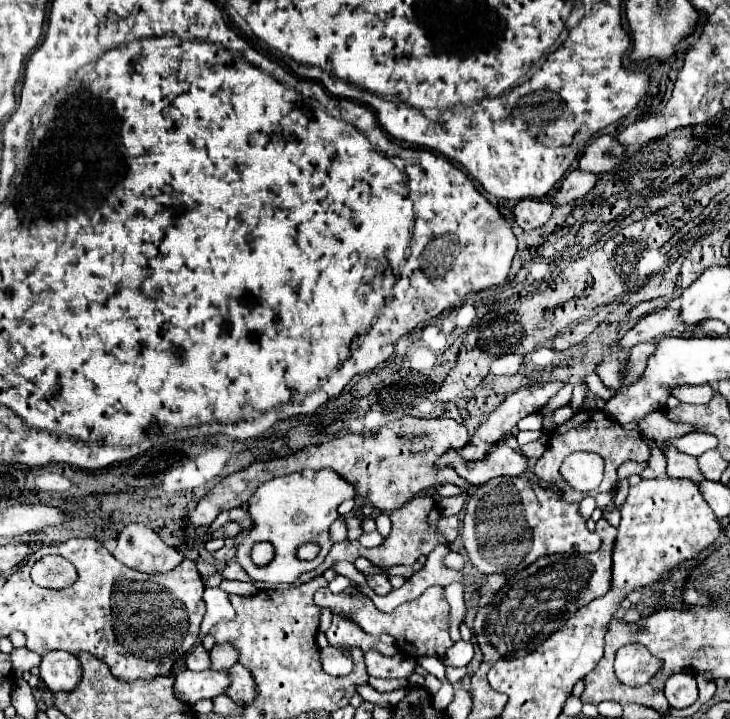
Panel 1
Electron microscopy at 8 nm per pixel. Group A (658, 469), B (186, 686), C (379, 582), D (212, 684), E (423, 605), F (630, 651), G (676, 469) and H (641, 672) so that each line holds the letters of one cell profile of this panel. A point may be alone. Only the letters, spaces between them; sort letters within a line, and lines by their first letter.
A
B D
C
E
F H
G

